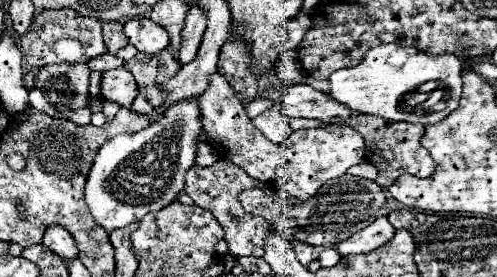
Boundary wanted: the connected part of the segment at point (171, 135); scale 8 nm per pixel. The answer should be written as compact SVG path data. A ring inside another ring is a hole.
M198 96L180 100L172 104L156 122L148 124L144 130L134 132L134 134L118 134L116 138L110 138L96 154L94 164L88 174L86 182L86 204L94 216L94 220L106 230L118 230L126 228L130 224L140 222L148 212L158 212L166 208L168 204L178 200L178 194L184 192L184 176L186 172L194 166L196 160L196 146L200 144L200 134L204 132L202 128L202 110Z

